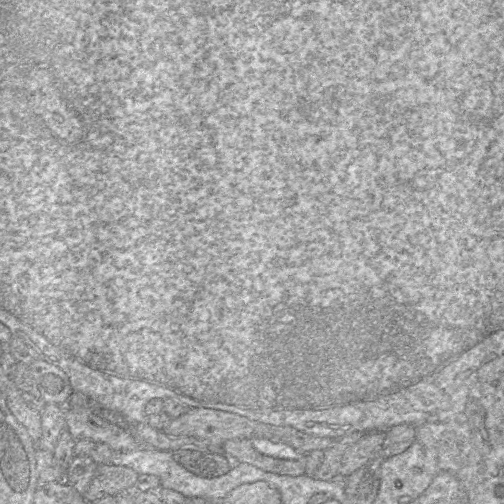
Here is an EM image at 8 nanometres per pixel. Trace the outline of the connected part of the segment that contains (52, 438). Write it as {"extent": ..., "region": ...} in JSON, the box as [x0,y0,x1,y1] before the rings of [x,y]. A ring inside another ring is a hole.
{"extent":[37,403,66,453],"region":[[[46,403],[40,414],[42,436],[37,447],[53,453],[60,435],[66,430],[65,405]]]}

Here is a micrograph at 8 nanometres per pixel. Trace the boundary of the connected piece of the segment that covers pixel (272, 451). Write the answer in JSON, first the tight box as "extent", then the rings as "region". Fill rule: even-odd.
{"extent":[223,439,306,476],"region":[[[231,439],[223,445],[224,453],[233,461],[247,463],[266,472],[279,475],[300,476],[306,474],[305,454],[296,452],[291,446],[268,439]]]}

